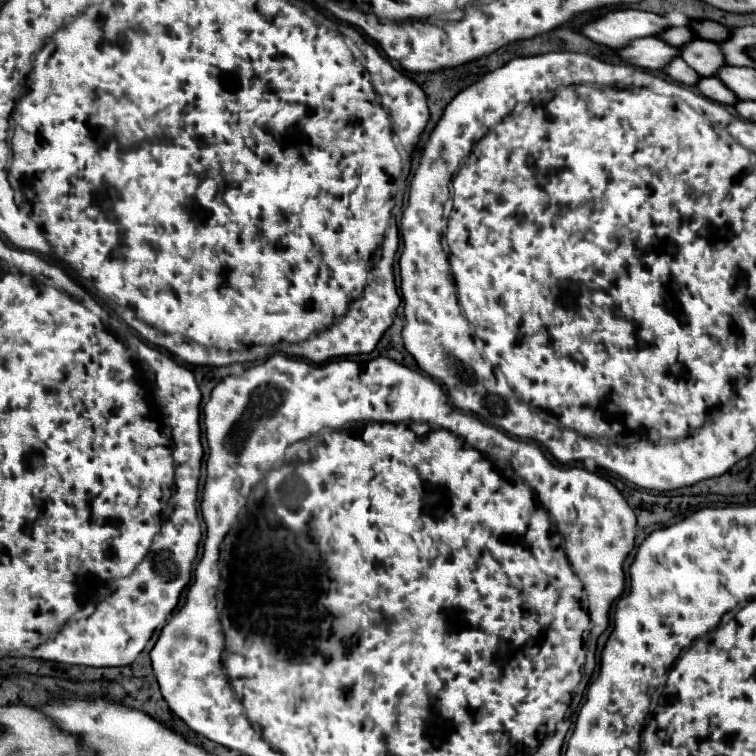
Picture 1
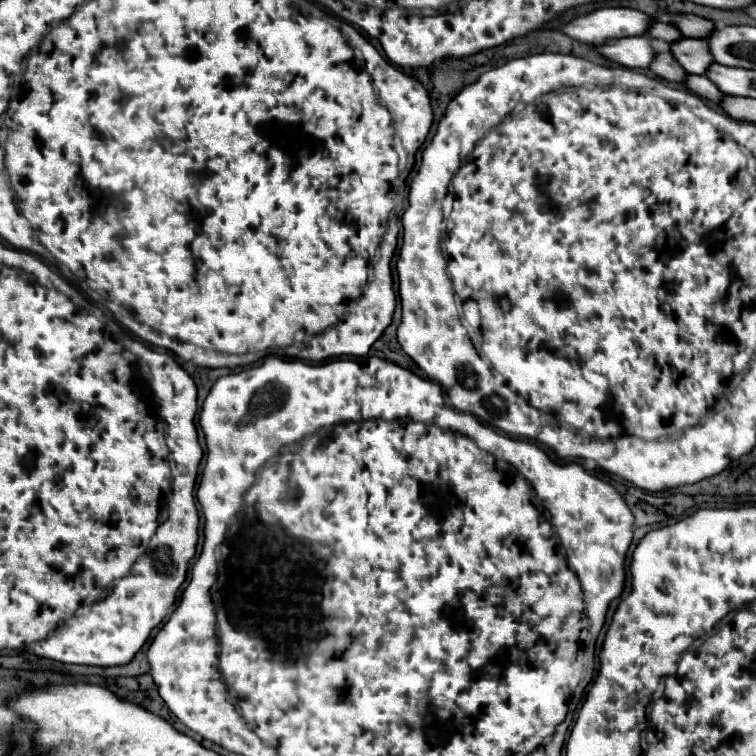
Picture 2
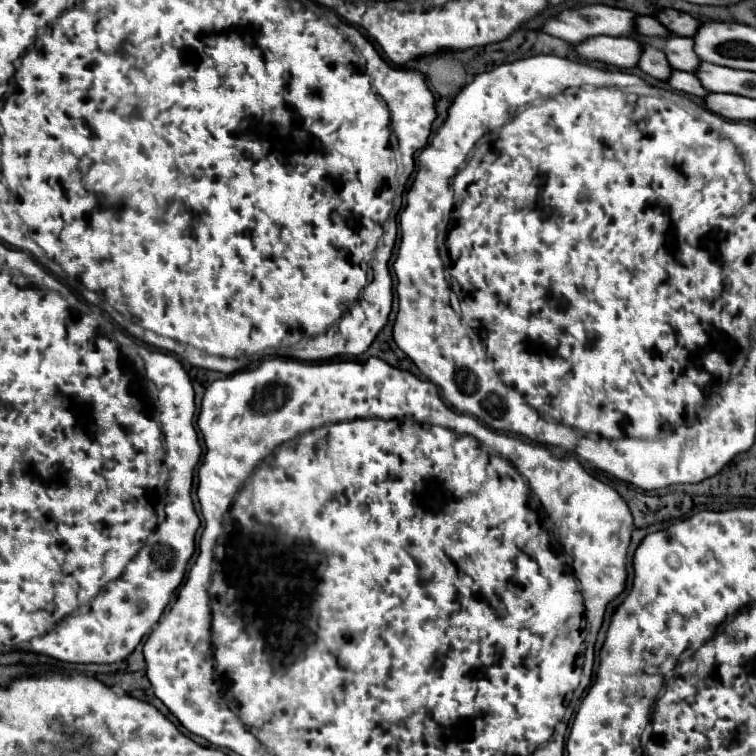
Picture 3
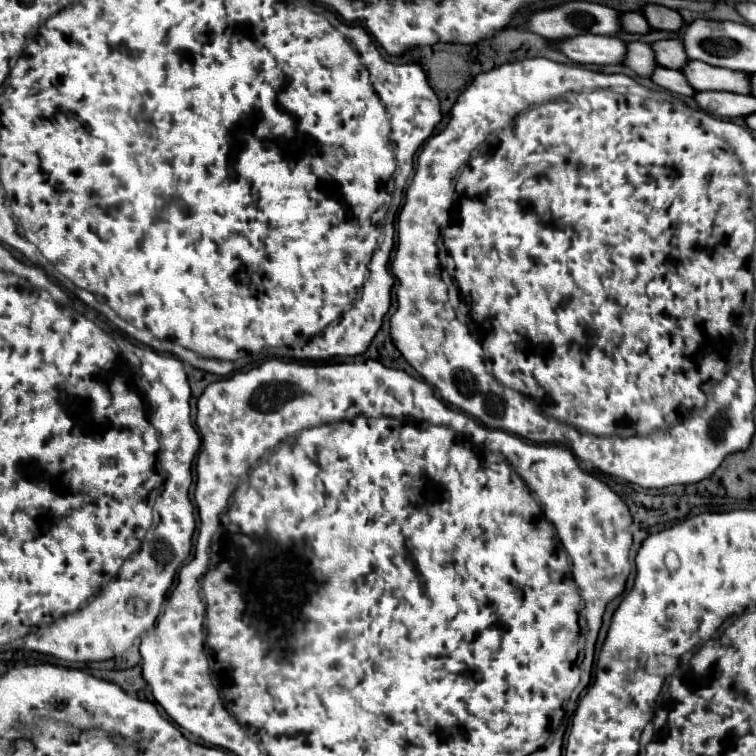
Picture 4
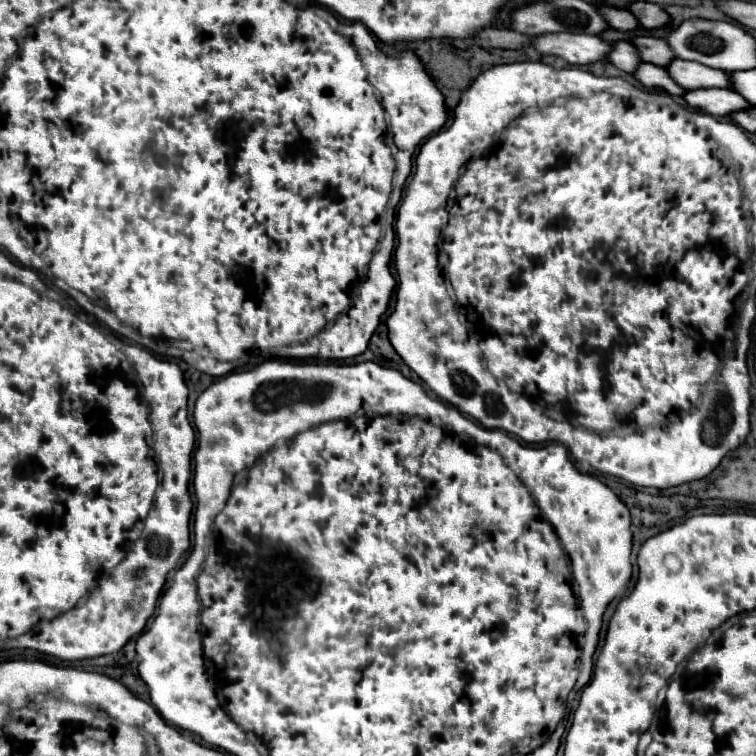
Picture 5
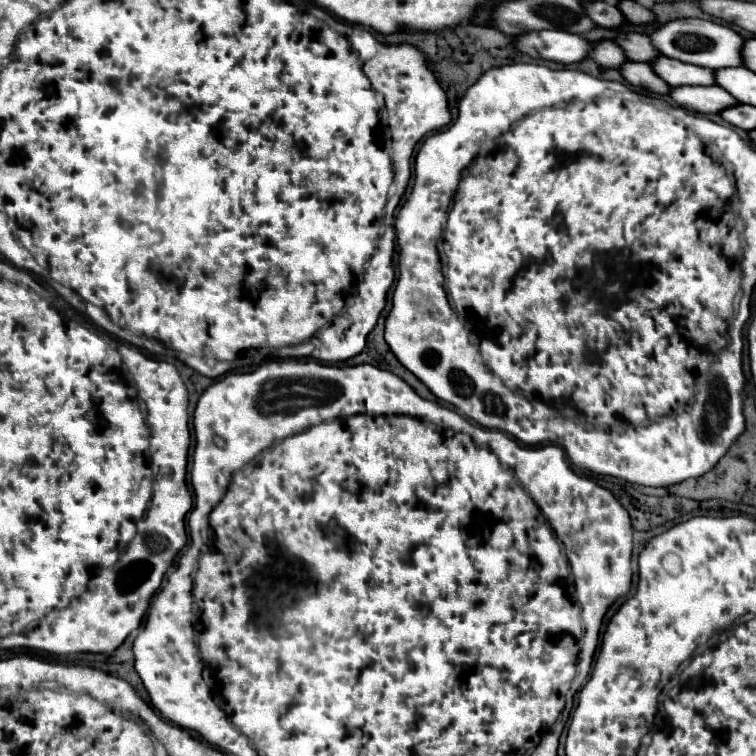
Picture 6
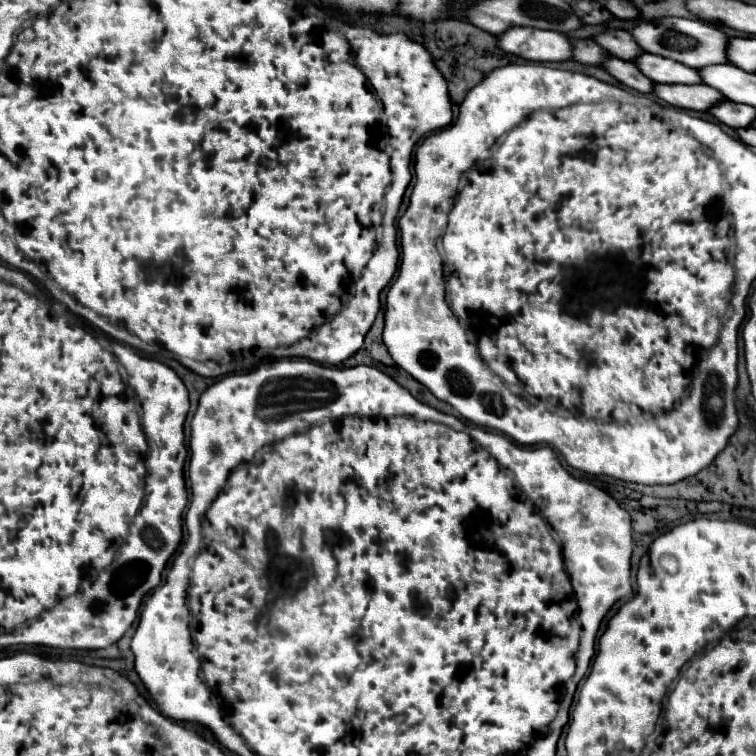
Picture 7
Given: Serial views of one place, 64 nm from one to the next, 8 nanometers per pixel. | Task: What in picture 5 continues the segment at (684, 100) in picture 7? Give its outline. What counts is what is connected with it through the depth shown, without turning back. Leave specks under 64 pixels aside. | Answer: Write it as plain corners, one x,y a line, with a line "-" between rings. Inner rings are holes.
706,88
706,90
690,90
686,92
686,102
712,116
730,116
738,110
746,110
752,104
748,100
742,100
738,92
728,88

